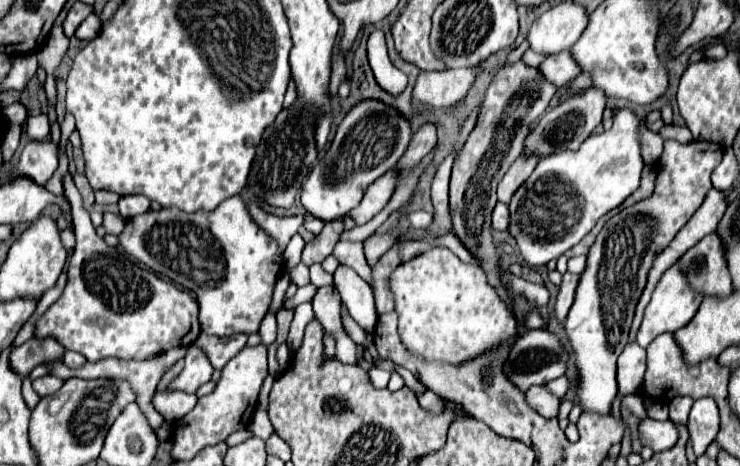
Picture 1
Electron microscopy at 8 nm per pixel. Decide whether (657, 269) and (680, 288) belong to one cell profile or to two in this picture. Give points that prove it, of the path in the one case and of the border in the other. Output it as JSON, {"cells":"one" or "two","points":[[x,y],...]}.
{"cells":"two","points":[[636,342],[636,335],[643,321],[645,308],[651,301],[656,285],[665,273],[665,270],[668,270],[675,262],[678,262]]}

